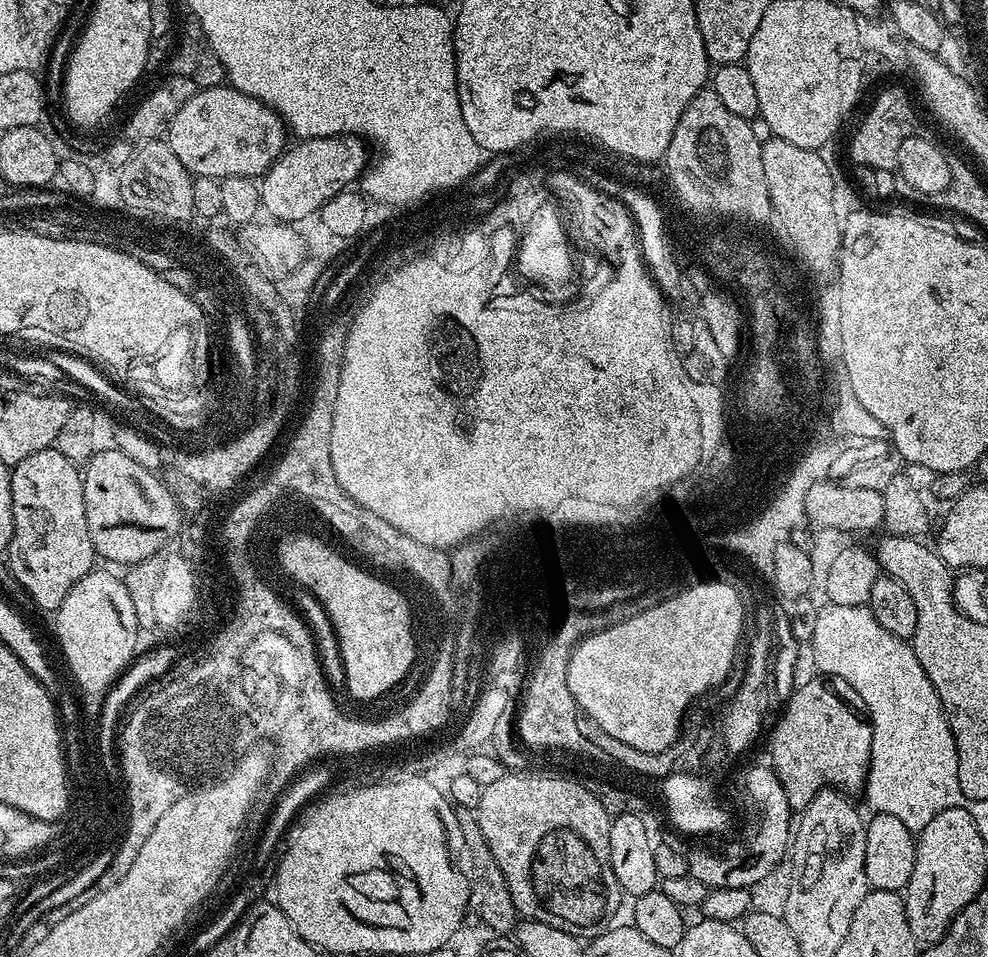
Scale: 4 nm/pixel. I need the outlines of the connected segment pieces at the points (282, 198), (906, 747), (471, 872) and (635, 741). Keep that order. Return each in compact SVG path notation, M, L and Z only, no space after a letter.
M327 136L300 140L268 167L260 185L260 204L276 222L297 222L319 213L320 207L338 193L351 189L369 167L368 148L359 136Z
M828 602L817 614L810 649L817 673L837 676L846 682L846 686L854 686L866 719L872 725L872 757L868 781L862 789L863 795L868 795L871 811L891 814L906 825L906 830L919 834L934 814L960 808L962 786L958 786L958 754L954 734L942 710L942 702L930 678L926 678L926 670L922 670L922 662L918 662L911 643L882 630L865 605L840 606Z
M456 808L456 817L462 845L458 852L458 867L466 878L471 915L476 915L486 927L493 928L496 931L493 933L511 933L518 923L518 913L510 898L506 878L502 878L502 870L498 870L498 862L494 862L494 854L490 854L490 846L486 846L486 838L482 838L482 830L476 821L475 811L471 808Z
M698 586L692 592L684 592L682 595L676 596L676 600L666 598L660 604L660 608L651 608L649 611L629 615L619 624L612 624L608 628L601 628L592 632L591 635L585 636L573 647L572 657L568 660L568 685L570 686L570 694L574 694L576 704L585 712L586 716L594 722L598 722L598 726L602 726L602 730L606 730L606 734L610 734L610 738L618 738L618 742L626 742L626 746L634 746L634 750L642 750L643 752L666 750L671 744L675 744L680 737L682 728L675 721L680 720L681 706L688 703L691 696L696 696L696 692L707 687L707 682L714 670L723 667L724 660L729 657L733 645L733 630L737 628L738 624L736 600L736 594L728 592L727 586L710 586L708 588Z

